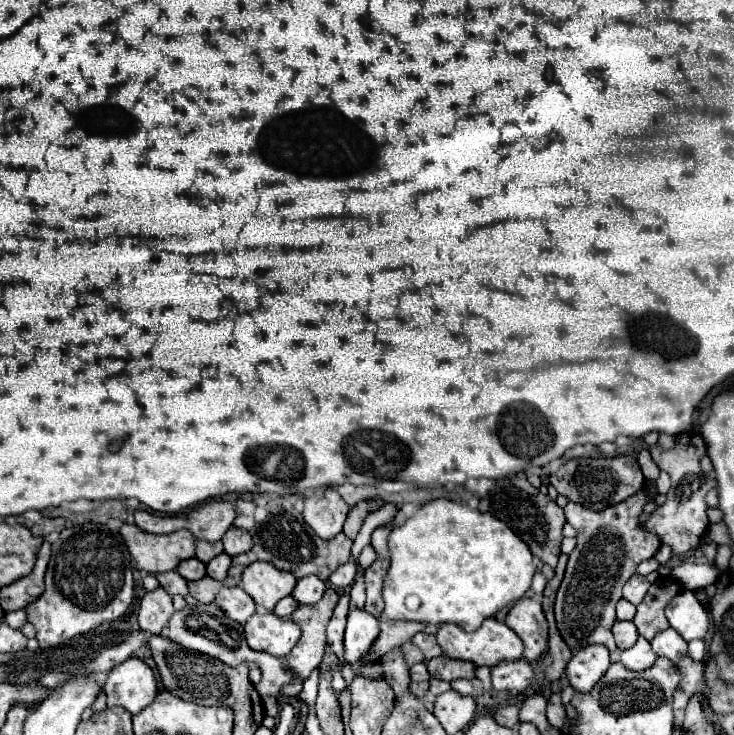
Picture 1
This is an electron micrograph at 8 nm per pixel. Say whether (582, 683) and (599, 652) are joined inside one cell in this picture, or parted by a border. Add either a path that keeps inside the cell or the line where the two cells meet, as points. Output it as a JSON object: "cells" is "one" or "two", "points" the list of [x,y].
{"cells":"one","points":[[599,664]]}

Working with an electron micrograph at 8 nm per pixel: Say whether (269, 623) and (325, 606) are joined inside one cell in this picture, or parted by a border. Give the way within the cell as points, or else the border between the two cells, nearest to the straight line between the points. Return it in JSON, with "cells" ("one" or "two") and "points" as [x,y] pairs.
{"cells":"two","points":[[284,659],[284,657],[291,653],[291,650],[297,645],[301,637],[300,626],[297,626],[297,623],[293,622],[290,618]]}

